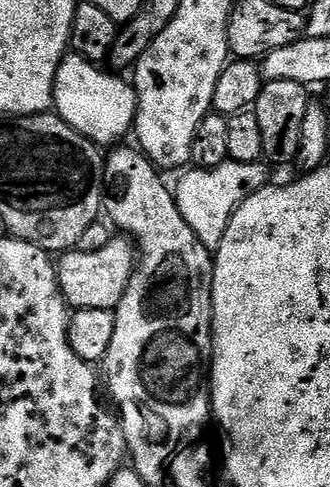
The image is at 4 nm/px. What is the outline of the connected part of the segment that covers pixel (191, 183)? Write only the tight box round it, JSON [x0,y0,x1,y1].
[175,160,270,250]

